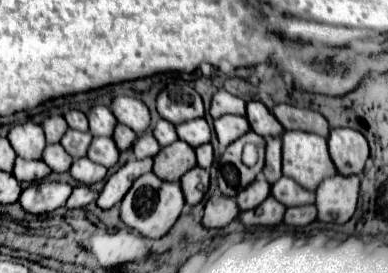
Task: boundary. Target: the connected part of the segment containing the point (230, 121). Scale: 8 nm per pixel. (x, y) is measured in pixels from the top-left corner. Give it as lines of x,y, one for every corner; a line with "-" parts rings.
225,114
213,122
215,134
221,142
221,146
229,146
235,138
243,136
249,130
249,122
245,116
235,116
235,114

